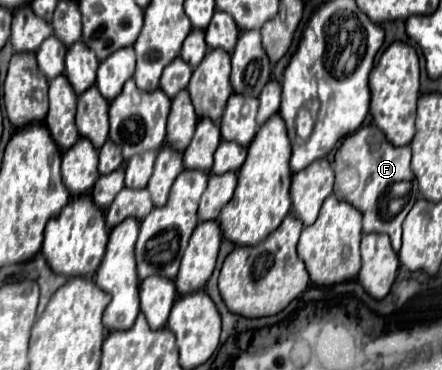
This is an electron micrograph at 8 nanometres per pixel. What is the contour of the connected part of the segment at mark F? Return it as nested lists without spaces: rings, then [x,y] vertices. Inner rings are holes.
[[[374,124],[358,128],[356,132],[342,138],[342,144],[338,146],[334,156],[334,172],[334,194],[336,198],[352,204],[356,210],[362,212],[362,232],[388,234],[392,240],[392,248],[398,252],[402,238],[402,222],[418,200],[418,186],[410,170],[410,146],[392,146],[386,140],[384,132]],[[352,174],[360,174],[356,186],[352,184]]]

